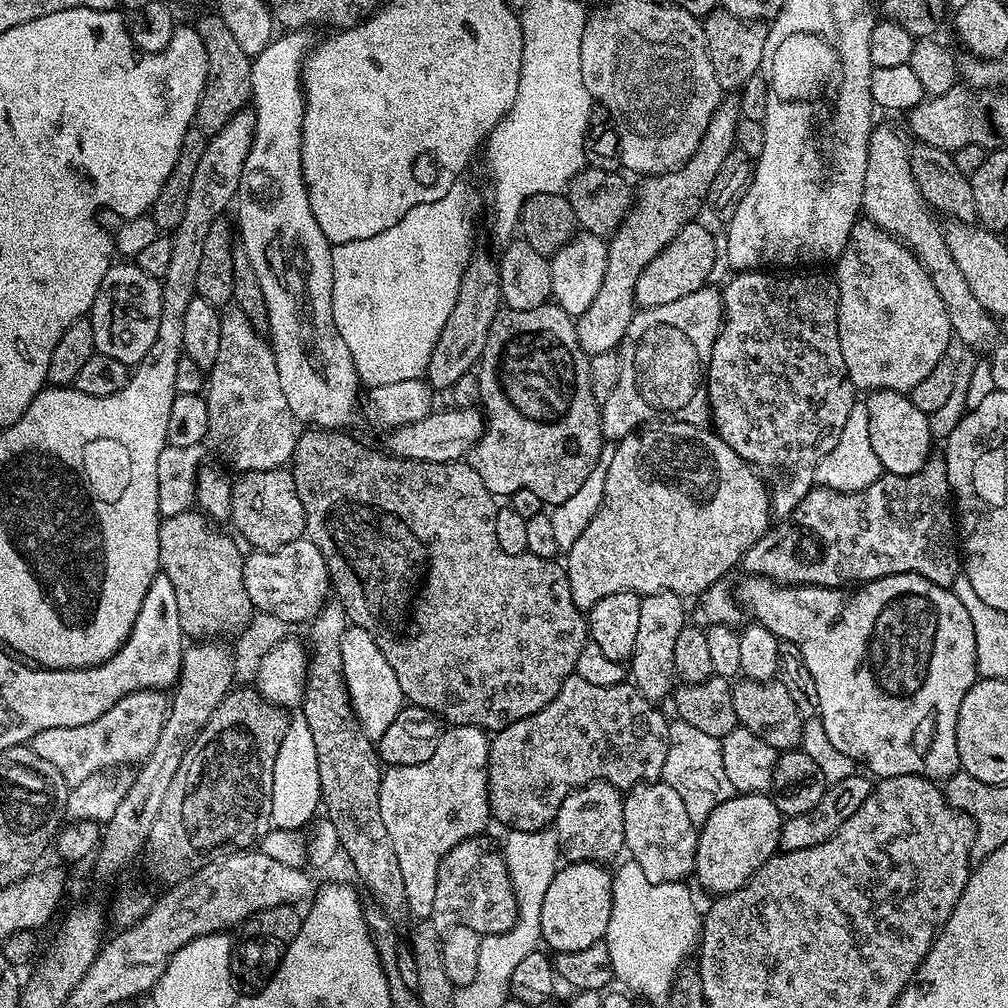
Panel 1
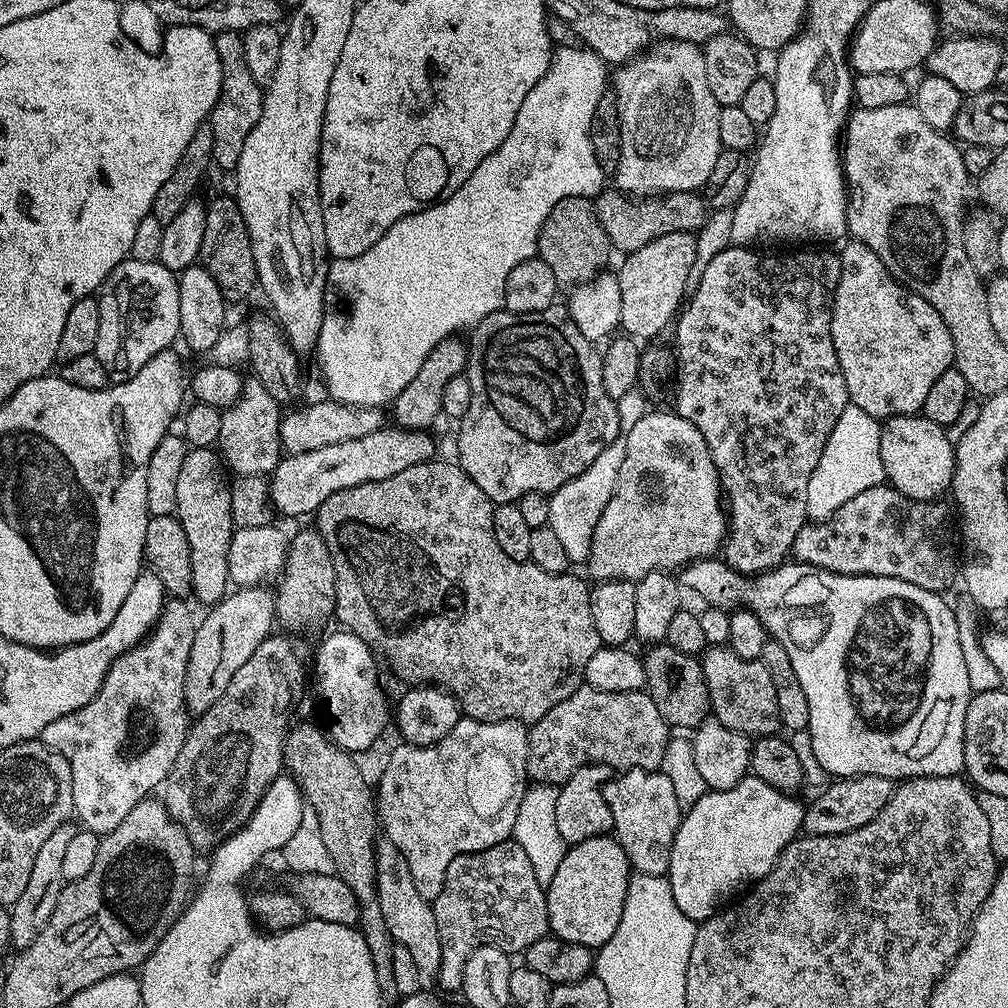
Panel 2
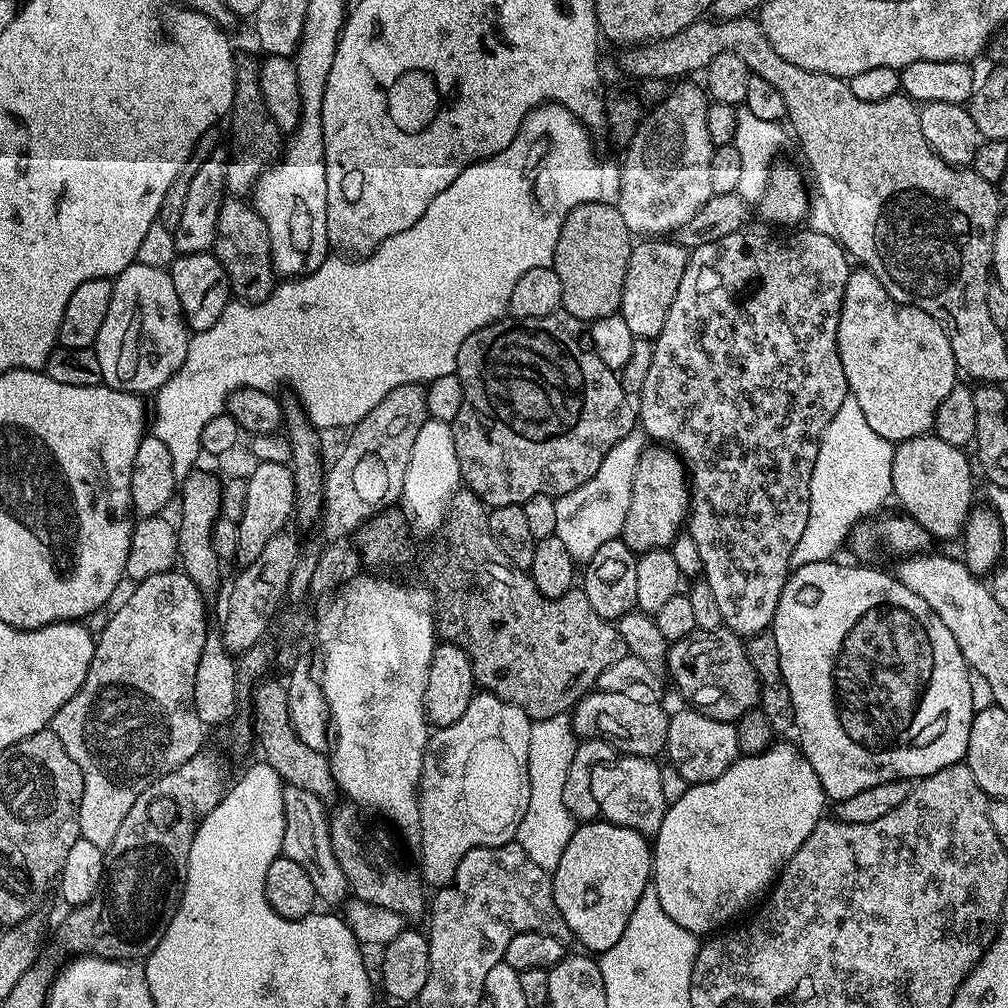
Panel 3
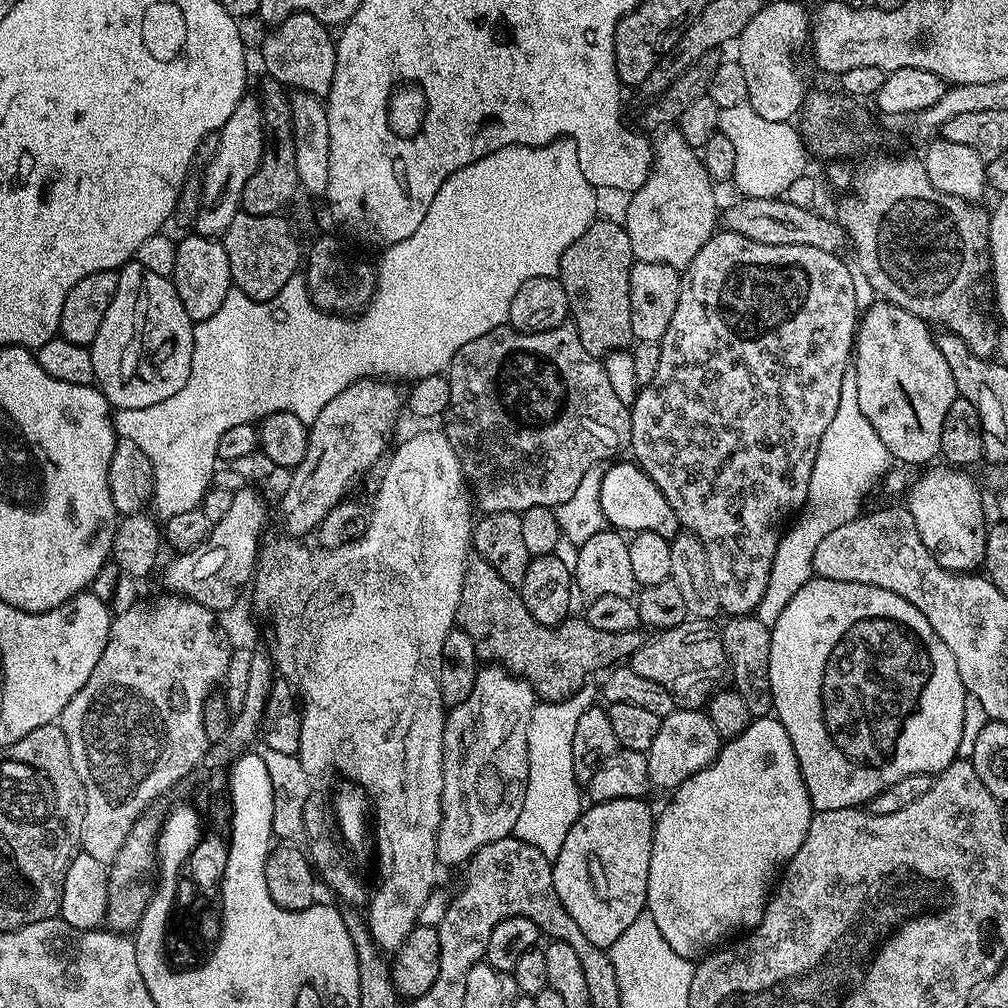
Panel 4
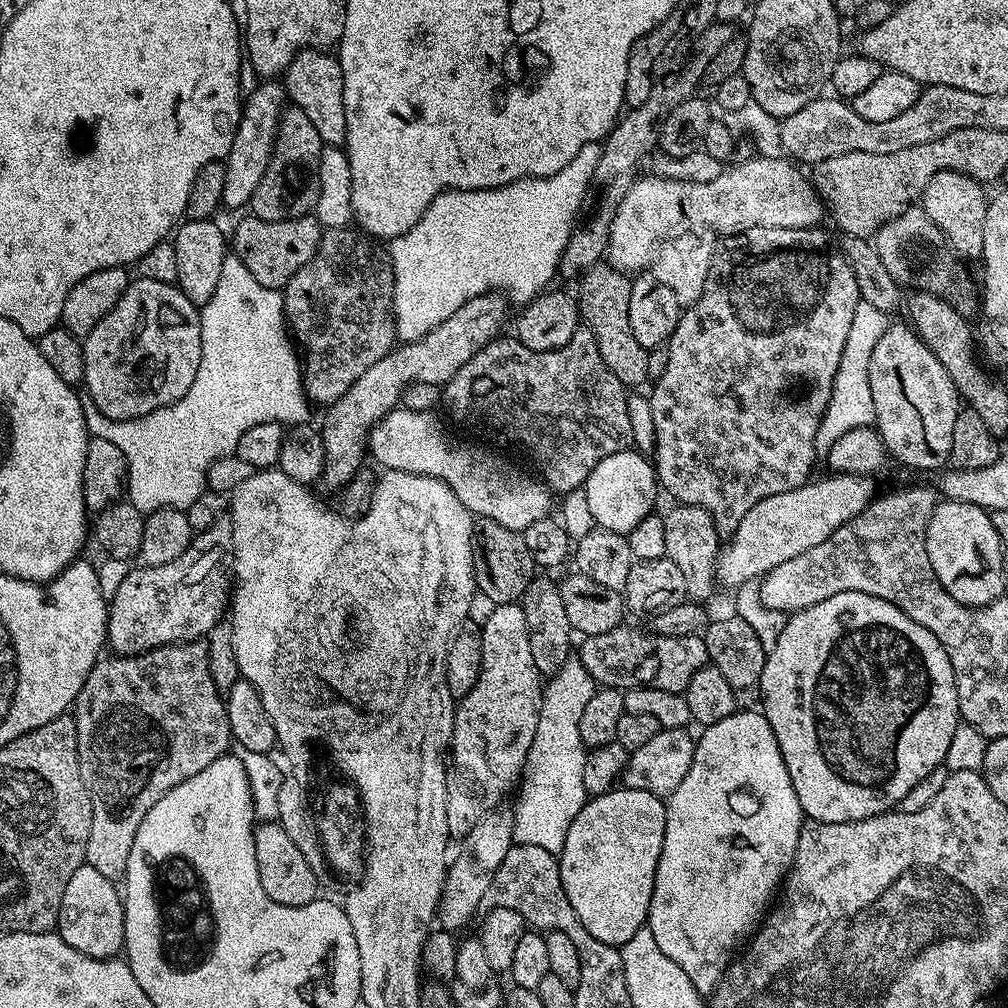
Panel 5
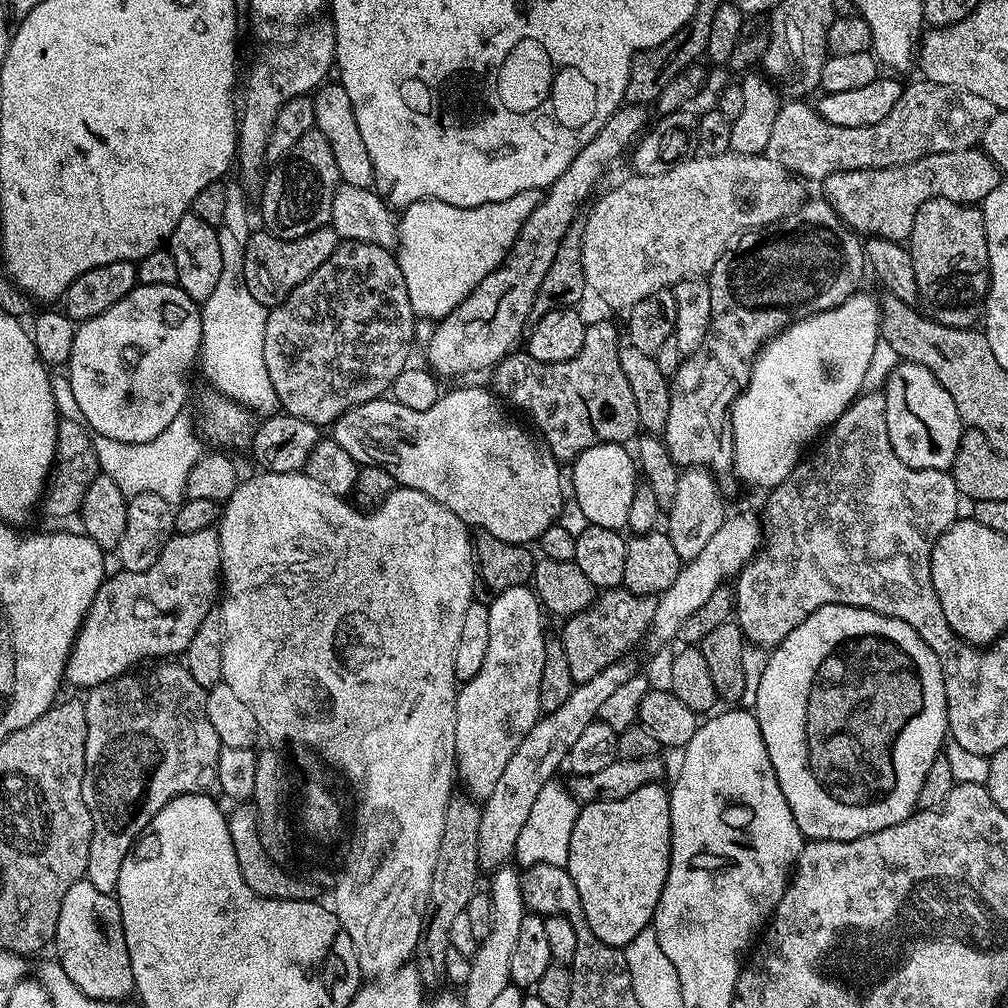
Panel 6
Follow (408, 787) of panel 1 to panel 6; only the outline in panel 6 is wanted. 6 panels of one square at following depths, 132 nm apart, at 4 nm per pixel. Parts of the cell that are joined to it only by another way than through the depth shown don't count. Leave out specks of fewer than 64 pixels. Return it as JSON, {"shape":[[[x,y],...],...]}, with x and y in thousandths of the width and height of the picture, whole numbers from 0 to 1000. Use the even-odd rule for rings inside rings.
{"shape":[[[527,582],[507,583],[498,589],[487,592],[484,599],[486,609],[486,641],[482,645],[482,657],[470,673],[459,676],[452,688],[452,719],[450,736],[452,737],[452,765],[455,777],[460,777],[459,785],[473,796],[484,793],[486,784],[494,776],[502,756],[514,744],[518,732],[536,713],[534,685],[538,681],[538,657],[542,657],[542,630],[540,631],[541,608],[536,594]]]}

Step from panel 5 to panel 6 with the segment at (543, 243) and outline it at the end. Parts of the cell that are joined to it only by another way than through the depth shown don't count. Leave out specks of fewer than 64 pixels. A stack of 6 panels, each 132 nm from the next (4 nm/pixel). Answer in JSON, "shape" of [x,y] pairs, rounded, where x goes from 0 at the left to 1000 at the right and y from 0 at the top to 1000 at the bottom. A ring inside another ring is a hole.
{"shape":[[[535,189],[519,190],[498,200],[469,206],[446,204],[434,198],[416,198],[400,207],[395,214],[395,257],[403,276],[409,309],[414,314],[421,316],[422,313],[428,319],[436,319],[447,312],[504,255],[504,251],[508,249],[508,241],[514,236],[530,204],[534,204],[536,195]]]}

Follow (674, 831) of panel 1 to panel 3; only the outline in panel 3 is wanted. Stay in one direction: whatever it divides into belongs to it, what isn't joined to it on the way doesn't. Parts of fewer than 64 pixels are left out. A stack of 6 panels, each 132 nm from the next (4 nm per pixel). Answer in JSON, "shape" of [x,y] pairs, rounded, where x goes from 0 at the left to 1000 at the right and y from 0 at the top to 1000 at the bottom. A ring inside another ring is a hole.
{"shape":[[[612,749],[610,754],[589,760],[585,768],[585,781],[593,795],[595,810],[604,817],[633,823],[638,829],[650,831],[663,803],[657,788],[656,759],[642,750]]]}

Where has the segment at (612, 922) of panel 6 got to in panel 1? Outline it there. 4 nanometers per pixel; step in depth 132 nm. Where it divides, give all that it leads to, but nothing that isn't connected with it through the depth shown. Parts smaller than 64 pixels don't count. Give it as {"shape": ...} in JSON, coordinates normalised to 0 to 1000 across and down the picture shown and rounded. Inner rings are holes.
{"shape":[[[566,855],[559,858],[561,861],[549,868],[546,879],[542,879],[542,891],[538,891],[538,927],[537,934],[549,945],[581,942],[581,938],[596,936],[602,930],[605,919],[605,903],[607,902],[607,865],[598,857],[585,855]]]}

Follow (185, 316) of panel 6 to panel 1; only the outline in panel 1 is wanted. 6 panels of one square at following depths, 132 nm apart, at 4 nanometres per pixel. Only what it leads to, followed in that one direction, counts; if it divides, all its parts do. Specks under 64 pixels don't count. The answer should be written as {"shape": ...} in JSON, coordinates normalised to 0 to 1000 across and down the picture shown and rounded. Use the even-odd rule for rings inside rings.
{"shape":[[[133,260],[112,261],[109,268],[105,268],[105,276],[101,276],[101,284],[97,284],[97,292],[91,301],[89,311],[93,339],[98,352],[117,355],[117,359],[128,363],[138,361],[139,357],[153,343],[153,335],[157,332],[157,319],[161,319],[161,281],[149,276]]]}

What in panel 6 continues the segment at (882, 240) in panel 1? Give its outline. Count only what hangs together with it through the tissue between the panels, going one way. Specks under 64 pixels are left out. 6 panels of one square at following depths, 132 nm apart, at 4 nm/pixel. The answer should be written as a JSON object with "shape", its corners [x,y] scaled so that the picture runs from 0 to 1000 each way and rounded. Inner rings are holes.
{"shape":[[[902,357],[896,358],[889,362],[885,369],[882,369],[880,377],[878,377],[875,388],[879,395],[879,427],[883,431],[883,442],[887,446],[887,450],[891,450],[891,454],[895,454],[895,458],[899,458],[899,462],[904,464],[922,464],[928,468],[939,468],[944,463],[946,454],[950,450],[950,438],[952,438],[952,430],[954,428],[954,418],[950,411],[950,403],[946,403],[946,395],[942,395],[942,391],[938,391],[938,383],[935,383],[931,379],[931,375],[927,375],[927,371],[923,371],[923,367],[919,367],[919,363],[911,363]]]}

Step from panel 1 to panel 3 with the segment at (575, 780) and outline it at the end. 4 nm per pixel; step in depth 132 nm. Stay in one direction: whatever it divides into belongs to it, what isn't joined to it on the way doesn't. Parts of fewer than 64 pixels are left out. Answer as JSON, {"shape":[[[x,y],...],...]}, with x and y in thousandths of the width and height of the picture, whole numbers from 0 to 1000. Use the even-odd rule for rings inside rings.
{"shape":[[[588,685],[583,689],[577,691],[572,696],[571,701],[567,703],[565,709],[567,712],[567,724],[572,731],[582,732],[584,734],[600,734],[609,739],[612,747],[621,750],[642,750],[651,752],[660,745],[662,736],[662,724],[664,707],[658,706],[655,698],[642,698],[641,696],[629,696],[629,692],[621,692],[621,688],[605,688]]]}

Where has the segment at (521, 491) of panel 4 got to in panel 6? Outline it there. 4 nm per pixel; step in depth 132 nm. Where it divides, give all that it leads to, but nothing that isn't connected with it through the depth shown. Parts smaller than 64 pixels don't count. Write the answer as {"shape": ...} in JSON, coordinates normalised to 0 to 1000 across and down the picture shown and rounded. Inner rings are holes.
{"shape":[[[603,317],[586,318],[577,347],[562,359],[534,359],[534,355],[530,355],[522,347],[509,347],[502,356],[487,366],[487,388],[505,402],[513,401],[528,416],[527,424],[535,430],[539,439],[548,447],[548,453],[554,458],[566,458],[577,450],[577,446],[585,446],[585,442],[622,441],[623,436],[636,428],[636,423],[625,379],[621,379],[621,371],[617,371],[617,359],[613,359],[616,340],[616,326],[614,329]]]}

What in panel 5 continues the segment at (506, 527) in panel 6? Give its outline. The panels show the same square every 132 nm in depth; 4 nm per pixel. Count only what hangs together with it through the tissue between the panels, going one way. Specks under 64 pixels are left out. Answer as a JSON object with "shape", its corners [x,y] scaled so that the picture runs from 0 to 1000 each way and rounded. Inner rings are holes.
{"shape":[[[395,403],[387,411],[380,413],[365,432],[365,448],[368,455],[370,452],[375,459],[382,460],[380,463],[385,466],[399,466],[407,470],[435,474],[442,478],[446,486],[450,486],[454,498],[458,498],[458,502],[462,502],[462,506],[468,509],[469,513],[489,516],[517,530],[522,526],[522,522],[527,522],[549,507],[550,492],[543,480],[535,475],[532,477],[519,472],[502,453],[495,452],[492,448],[483,448],[480,444],[467,444],[464,440],[455,440],[454,438],[447,437],[439,419],[433,412],[432,408],[416,409]]]}

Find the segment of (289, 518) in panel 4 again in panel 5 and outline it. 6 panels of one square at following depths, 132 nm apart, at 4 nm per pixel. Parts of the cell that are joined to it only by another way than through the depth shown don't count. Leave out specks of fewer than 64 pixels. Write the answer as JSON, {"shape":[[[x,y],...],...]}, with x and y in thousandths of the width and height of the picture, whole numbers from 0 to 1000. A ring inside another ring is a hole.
{"shape":[[[495,288],[483,290],[481,294],[471,294],[466,296],[466,300],[450,308],[450,312],[442,315],[442,319],[431,323],[431,327],[427,327],[419,335],[394,340],[393,344],[383,351],[383,355],[375,355],[375,359],[371,359],[371,363],[367,363],[367,367],[363,367],[363,371],[359,371],[359,375],[355,375],[355,379],[351,379],[351,383],[324,406],[325,414],[321,417],[321,425],[319,424],[323,442],[319,480],[326,486],[332,486],[347,478],[347,474],[351,474],[351,470],[362,463],[361,452],[363,456],[365,432],[380,413],[390,409],[400,398],[402,387],[411,383],[411,379],[427,379],[438,383],[444,381],[446,375],[450,375],[450,371],[454,371],[454,367],[458,367],[458,363],[462,363],[462,359],[466,359],[466,355],[474,351],[474,347],[478,347],[487,337],[497,332],[496,324],[504,313],[504,306],[506,307],[506,299],[503,293]]]}

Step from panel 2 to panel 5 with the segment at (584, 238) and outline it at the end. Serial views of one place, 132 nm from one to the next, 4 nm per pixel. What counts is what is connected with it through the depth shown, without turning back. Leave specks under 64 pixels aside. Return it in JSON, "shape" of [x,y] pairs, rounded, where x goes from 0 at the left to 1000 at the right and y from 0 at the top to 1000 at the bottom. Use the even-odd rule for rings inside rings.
{"shape":[[[602,260],[590,262],[583,270],[574,275],[575,290],[573,301],[575,316],[589,331],[593,339],[593,351],[597,351],[597,359],[605,363],[605,371],[613,375],[620,385],[631,387],[634,381],[642,382],[644,346],[633,343],[629,335],[629,327],[625,323],[625,288],[627,278],[620,271],[614,270]]]}

